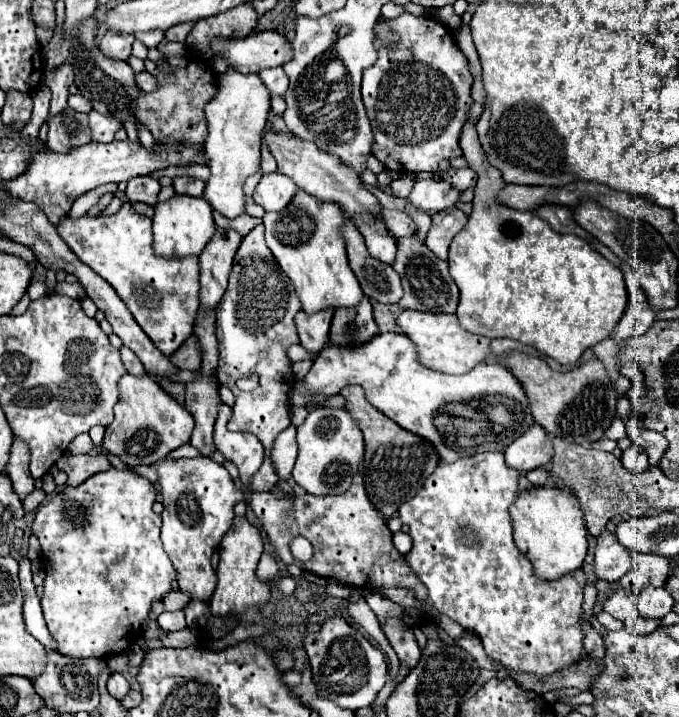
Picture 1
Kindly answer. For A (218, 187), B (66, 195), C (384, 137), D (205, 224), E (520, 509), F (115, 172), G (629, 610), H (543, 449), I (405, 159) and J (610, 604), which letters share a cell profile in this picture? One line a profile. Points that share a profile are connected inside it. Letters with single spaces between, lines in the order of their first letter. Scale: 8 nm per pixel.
A
B F
C I
D
E
G J
H

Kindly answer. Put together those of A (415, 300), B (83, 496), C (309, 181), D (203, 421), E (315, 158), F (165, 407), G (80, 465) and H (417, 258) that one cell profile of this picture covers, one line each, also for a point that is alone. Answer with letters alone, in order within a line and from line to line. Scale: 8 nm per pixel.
A H
B
C E
D
F
G

